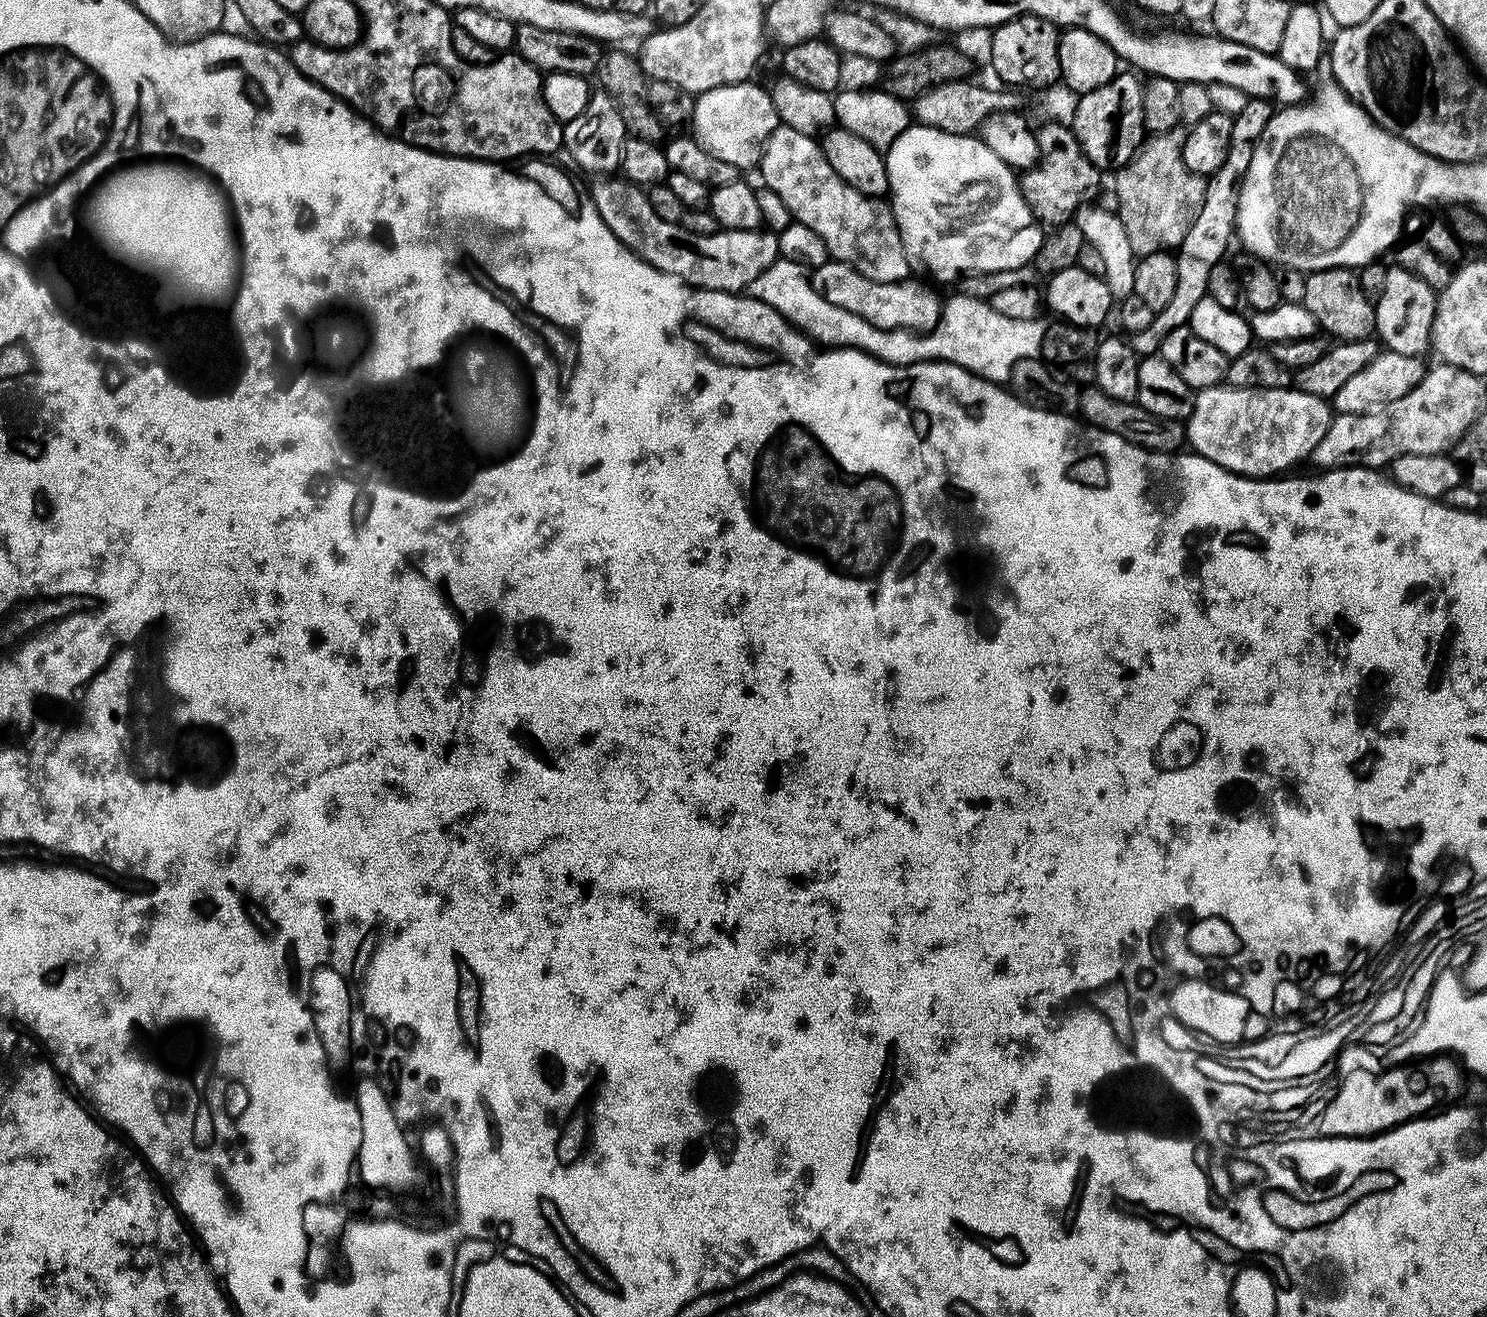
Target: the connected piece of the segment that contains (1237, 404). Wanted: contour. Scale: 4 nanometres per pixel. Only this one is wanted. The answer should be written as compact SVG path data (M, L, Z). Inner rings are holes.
M1294 386L1202 388L1196 392L1194 410L1186 421L1186 440L1195 455L1204 456L1227 472L1249 478L1276 478L1311 457L1333 415L1329 401L1302 394Z

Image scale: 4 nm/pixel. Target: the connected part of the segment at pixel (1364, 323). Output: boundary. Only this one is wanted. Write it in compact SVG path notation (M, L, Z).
M1331 268L1307 273L1303 306L1310 310L1310 314L1314 314L1317 329L1333 341L1373 339L1376 331L1376 305L1373 297L1368 296L1360 285L1359 275L1351 268Z

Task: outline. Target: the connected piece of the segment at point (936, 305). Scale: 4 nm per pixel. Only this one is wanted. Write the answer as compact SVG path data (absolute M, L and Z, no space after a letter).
M831 258L822 266L811 269L812 285L826 302L834 302L834 306L842 306L842 310L850 310L850 314L858 314L858 318L866 318L870 326L879 328L907 328L910 332L929 332L940 321L942 311L941 297L936 297L932 288L919 284L915 278L898 282L874 282L854 270L849 264Z

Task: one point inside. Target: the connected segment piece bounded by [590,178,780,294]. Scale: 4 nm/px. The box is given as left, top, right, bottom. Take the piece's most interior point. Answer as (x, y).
(725, 261)

